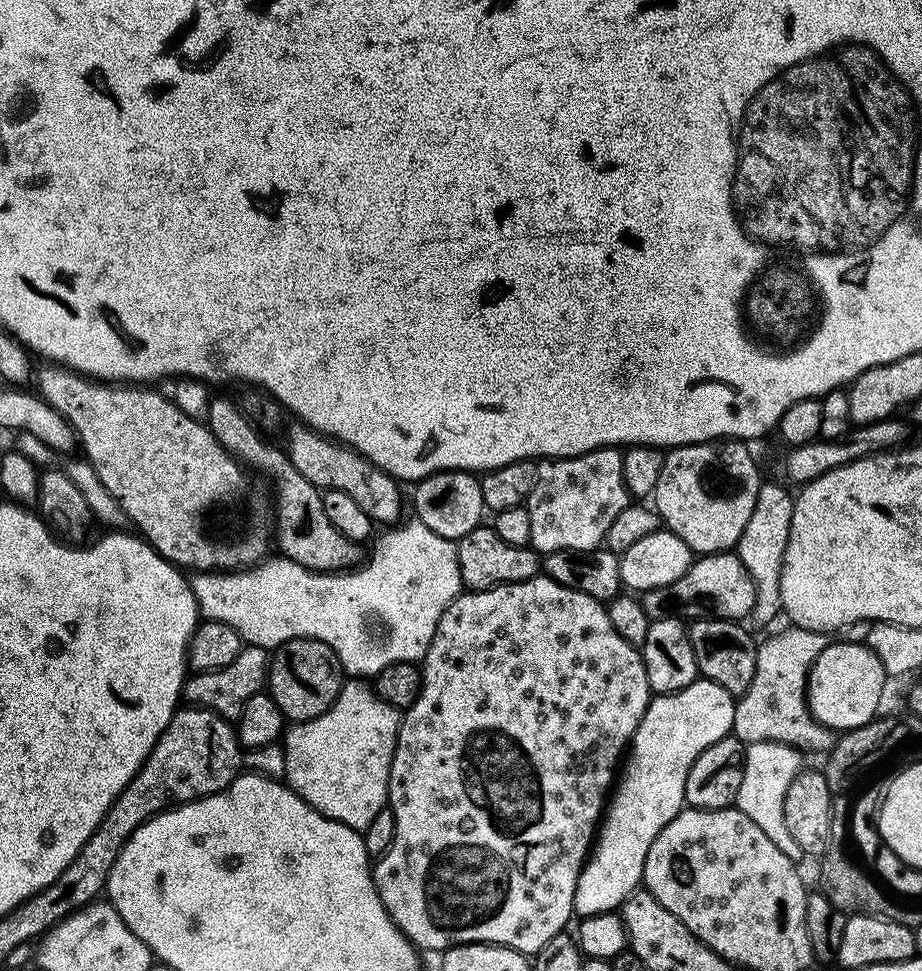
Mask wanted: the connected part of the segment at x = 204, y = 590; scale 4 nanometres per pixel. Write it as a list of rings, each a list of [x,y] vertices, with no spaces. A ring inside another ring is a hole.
[[[415,518],[409,520],[410,522],[406,524],[401,523],[383,531],[386,533],[375,542],[369,558],[367,555],[367,558],[360,565],[339,572],[316,572],[302,566],[300,563],[294,562],[292,559],[286,559],[283,556],[274,558],[272,556],[257,565],[241,570],[209,570],[207,572],[195,573],[189,579],[189,584],[195,596],[195,602],[199,606],[200,617],[209,623],[230,626],[239,633],[240,639],[245,645],[256,645],[259,648],[269,650],[275,650],[286,642],[296,639],[326,642],[338,654],[340,664],[344,667],[345,675],[352,678],[374,678],[386,666],[397,664],[399,661],[419,663],[423,661],[425,654],[429,650],[430,642],[436,636],[438,622],[441,620],[442,614],[448,609],[450,602],[456,600],[457,596],[461,595],[464,587],[461,582],[461,570],[458,566],[457,543],[453,540],[442,538],[441,535],[434,533],[434,531],[430,530],[420,520]],[[376,620],[380,620],[380,624],[384,630],[384,637],[382,638],[370,633],[370,622]]]

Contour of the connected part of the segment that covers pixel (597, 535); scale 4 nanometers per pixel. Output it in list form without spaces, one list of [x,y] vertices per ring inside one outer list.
[[[595,448],[581,456],[544,458],[536,469],[538,478],[526,505],[530,514],[531,547],[541,554],[599,549],[606,530],[610,530],[610,522],[630,502],[628,487],[622,478],[621,449]]]

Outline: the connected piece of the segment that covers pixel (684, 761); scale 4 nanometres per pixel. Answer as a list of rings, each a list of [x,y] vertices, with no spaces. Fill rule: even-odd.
[[[703,678],[677,692],[653,695],[627,749],[598,835],[580,872],[572,907],[577,917],[617,911],[641,887],[650,842],[685,807],[686,774],[690,774],[694,758],[731,733],[735,709],[736,700],[730,693]]]

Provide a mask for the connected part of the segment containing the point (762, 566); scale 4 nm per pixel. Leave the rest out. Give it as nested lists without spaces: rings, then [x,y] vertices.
[[[761,483],[758,502],[754,502],[754,514],[750,514],[750,522],[746,522],[746,530],[742,530],[742,538],[736,543],[734,551],[739,556],[742,566],[746,566],[756,591],[751,623],[768,624],[776,615],[781,615],[782,562],[786,554],[786,542],[790,538],[790,518],[794,518],[795,505],[793,493],[788,493],[782,485]]]

